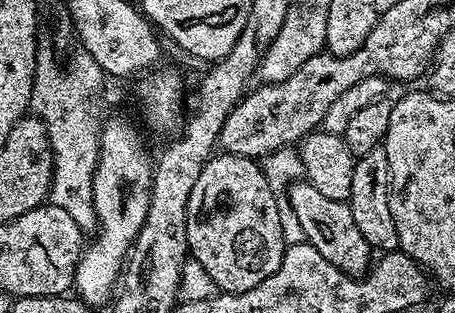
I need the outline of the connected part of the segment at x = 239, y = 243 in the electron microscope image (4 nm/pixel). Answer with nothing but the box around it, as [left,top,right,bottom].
[186,154,285,293]

